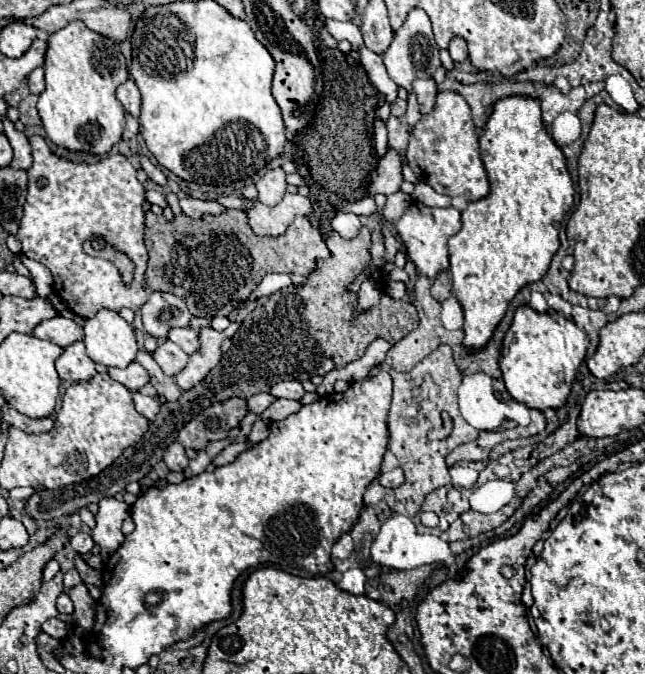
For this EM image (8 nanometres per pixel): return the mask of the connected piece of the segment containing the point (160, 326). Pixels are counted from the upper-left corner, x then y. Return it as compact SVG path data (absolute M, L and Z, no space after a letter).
M153 292L141 308L143 328L147 334L165 340L167 332L175 326L189 326L193 318L185 300L171 292Z

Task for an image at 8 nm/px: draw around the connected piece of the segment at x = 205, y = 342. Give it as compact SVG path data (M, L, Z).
M205 326L201 328L199 332L199 350L195 354L189 356L189 362L187 366L175 376L175 382L179 388L183 390L189 390L193 388L197 382L201 382L211 368L215 368L221 360L221 342L225 336L233 336L235 334L235 326L233 326L233 332L231 330L225 330L225 332L217 332L213 330L211 326Z

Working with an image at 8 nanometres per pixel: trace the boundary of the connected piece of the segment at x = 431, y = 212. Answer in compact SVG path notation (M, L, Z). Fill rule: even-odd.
M411 202L411 206L405 210L405 214L395 224L399 236L405 242L407 254L417 266L417 270L427 278L437 278L441 270L449 266L449 252L447 252L447 240L461 230L461 212L453 206L449 208L429 208L423 202Z

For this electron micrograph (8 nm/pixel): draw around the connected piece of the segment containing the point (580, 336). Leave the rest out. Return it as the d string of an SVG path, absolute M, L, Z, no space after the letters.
M523 304L517 308L511 328L507 330L501 346L499 366L507 392L529 408L545 410L559 408L565 404L575 374L585 358L589 338L585 330L577 328L575 322L567 320L557 312L537 312L531 306Z

